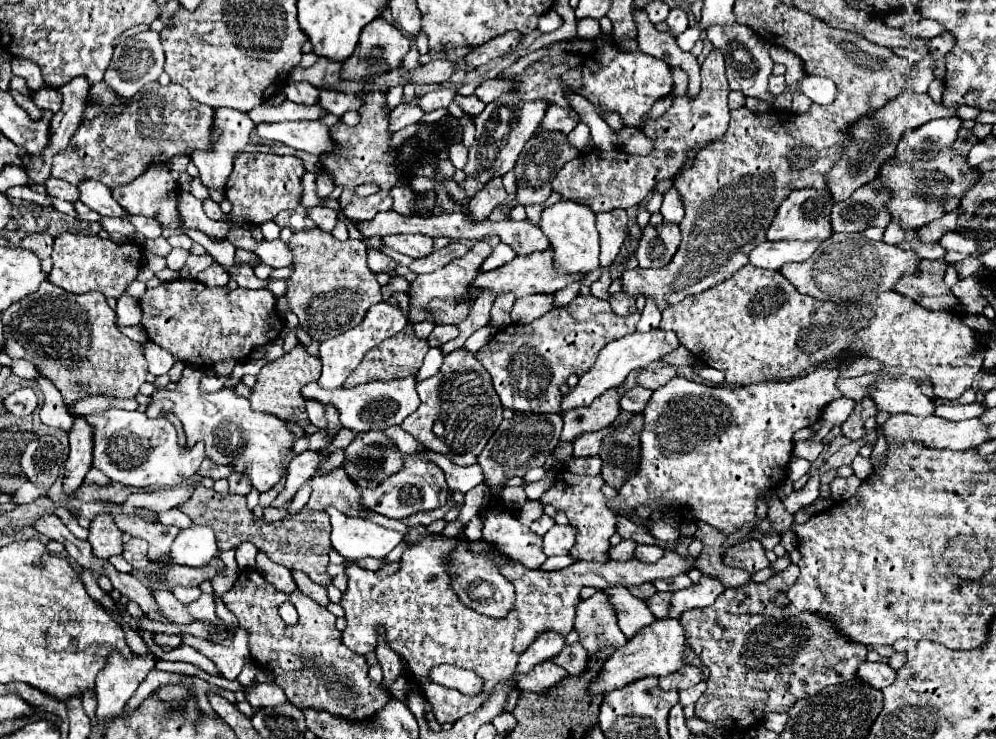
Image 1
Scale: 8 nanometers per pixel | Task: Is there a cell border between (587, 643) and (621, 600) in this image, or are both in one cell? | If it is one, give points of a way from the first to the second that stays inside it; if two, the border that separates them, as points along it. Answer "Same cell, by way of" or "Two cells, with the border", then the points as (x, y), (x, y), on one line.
Two cells, with the border (603, 590), (612, 607), (617, 611), (618, 627), (620, 627), (622, 633), (627, 638)

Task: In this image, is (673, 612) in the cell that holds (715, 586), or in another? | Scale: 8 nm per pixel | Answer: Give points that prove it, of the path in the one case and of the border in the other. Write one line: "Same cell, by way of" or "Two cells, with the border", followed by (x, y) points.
Same cell, by way of (706, 588), (680, 601)

